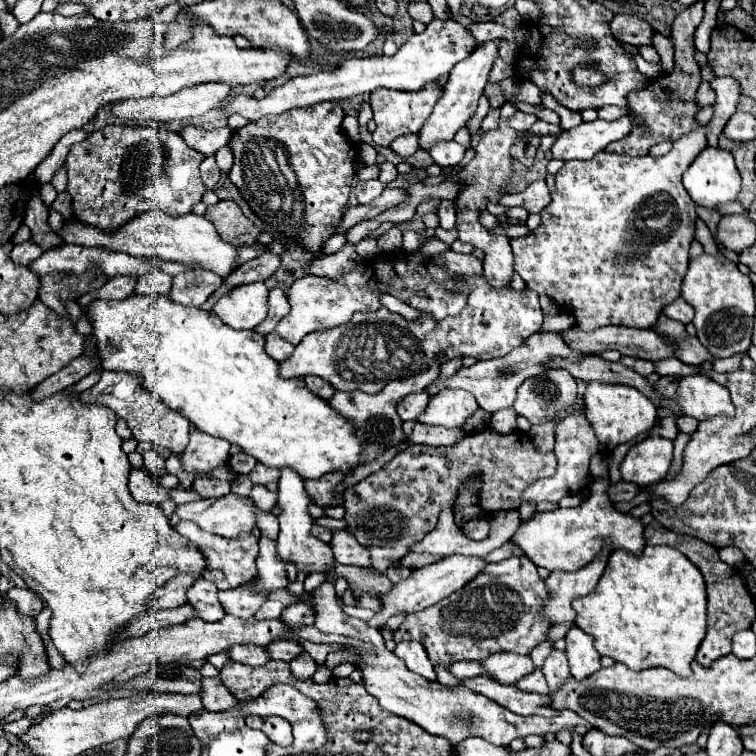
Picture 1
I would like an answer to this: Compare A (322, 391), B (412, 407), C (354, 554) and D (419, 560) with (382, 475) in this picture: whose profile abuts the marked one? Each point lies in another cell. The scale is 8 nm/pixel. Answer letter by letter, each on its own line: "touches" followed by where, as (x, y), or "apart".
A: apart
B: apart
C: touches (361, 544)
D: touches (402, 557)

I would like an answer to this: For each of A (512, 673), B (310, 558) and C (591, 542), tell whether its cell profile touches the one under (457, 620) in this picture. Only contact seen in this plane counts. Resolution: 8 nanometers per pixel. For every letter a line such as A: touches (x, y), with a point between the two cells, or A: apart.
A: touches (505, 651)
B: apart
C: touches (531, 560)

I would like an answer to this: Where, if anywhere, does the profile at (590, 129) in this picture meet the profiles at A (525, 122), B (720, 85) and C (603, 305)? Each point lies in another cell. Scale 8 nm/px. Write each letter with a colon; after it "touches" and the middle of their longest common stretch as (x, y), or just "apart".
A: apart
B: apart
C: touches (585, 159)

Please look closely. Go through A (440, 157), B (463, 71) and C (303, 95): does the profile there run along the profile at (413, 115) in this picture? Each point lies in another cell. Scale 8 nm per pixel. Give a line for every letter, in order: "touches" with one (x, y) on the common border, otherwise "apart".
A: apart
B: touches (432, 110)
C: touches (401, 90)

